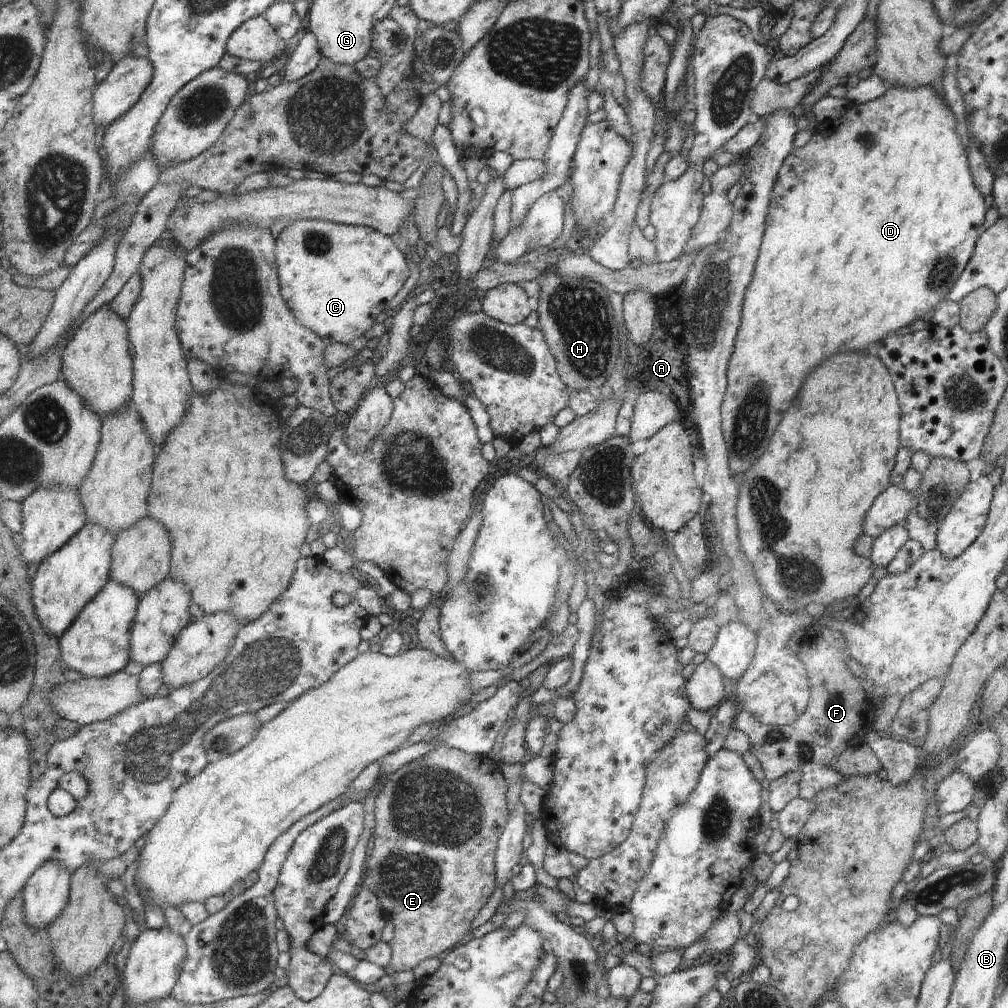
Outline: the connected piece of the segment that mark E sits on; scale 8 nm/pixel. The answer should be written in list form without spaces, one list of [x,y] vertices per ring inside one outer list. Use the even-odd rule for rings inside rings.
[[[442,746],[423,756],[421,760],[413,761],[403,768],[400,768],[389,778],[385,790],[379,796],[381,800],[375,802],[374,817],[375,827],[373,837],[368,851],[369,868],[363,872],[364,881],[361,886],[369,888],[373,894],[381,901],[388,918],[393,920],[395,926],[390,930],[390,941],[395,950],[394,959],[390,969],[403,972],[417,968],[418,964],[423,964],[430,958],[442,958],[444,955],[453,952],[469,940],[471,924],[477,918],[477,914],[487,906],[495,892],[495,872],[497,870],[497,850],[499,839],[503,834],[509,820],[509,808],[507,808],[507,780],[503,776],[498,761],[488,758],[483,754],[469,754],[461,749]]]

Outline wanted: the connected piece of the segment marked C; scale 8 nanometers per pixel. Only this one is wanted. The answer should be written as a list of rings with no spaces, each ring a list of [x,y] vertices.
[[[321,220],[297,221],[285,225],[276,241],[282,295],[300,322],[329,343],[349,345],[361,338],[377,322],[377,316],[387,310],[391,298],[397,296],[397,292],[405,286],[405,280],[411,276],[407,254],[395,246],[389,235],[367,226]]]

